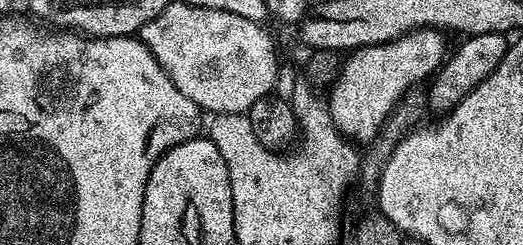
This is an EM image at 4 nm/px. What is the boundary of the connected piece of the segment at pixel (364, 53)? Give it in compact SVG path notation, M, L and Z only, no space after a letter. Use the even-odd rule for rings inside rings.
M437 29L408 31L390 43L380 43L370 47L358 46L348 56L336 72L337 80L333 83L333 92L327 98L327 106L334 125L342 135L354 144L368 145L379 133L395 105L409 91L421 82L428 80L437 68L445 62L446 36Z

